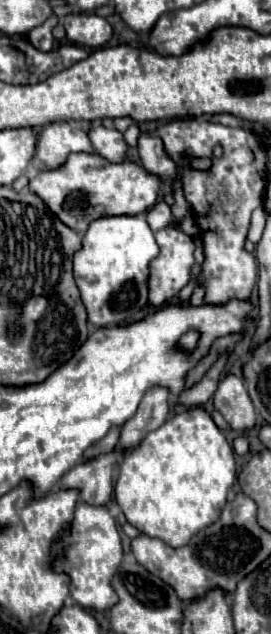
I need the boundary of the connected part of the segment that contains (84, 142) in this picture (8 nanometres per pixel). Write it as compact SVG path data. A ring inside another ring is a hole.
M53 122L39 130L33 166L37 170L61 168L73 152L95 152L87 132L71 122Z

